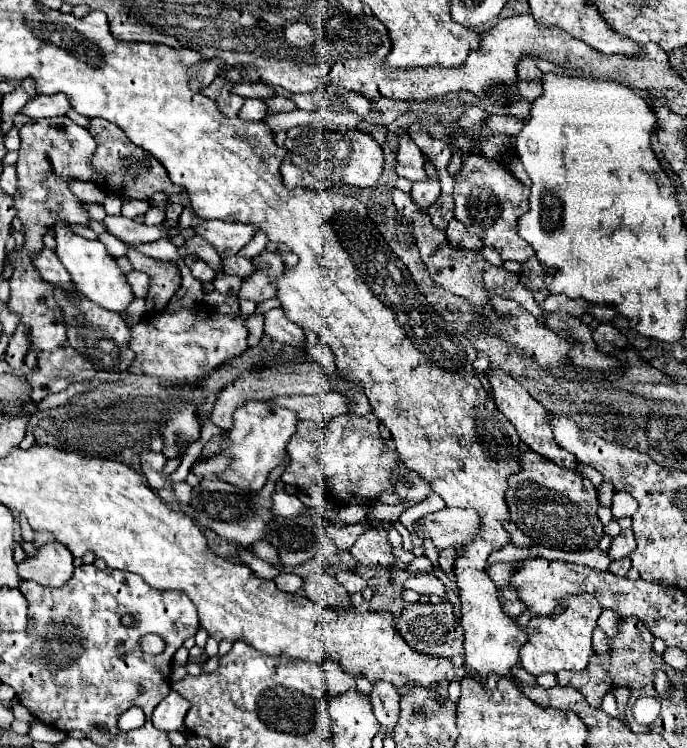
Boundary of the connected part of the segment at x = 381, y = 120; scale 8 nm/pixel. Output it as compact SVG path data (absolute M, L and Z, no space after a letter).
M383 98L375 103L375 107L380 114L375 116L375 113L371 109L365 120L369 124L389 126L399 115L408 110L410 102Z

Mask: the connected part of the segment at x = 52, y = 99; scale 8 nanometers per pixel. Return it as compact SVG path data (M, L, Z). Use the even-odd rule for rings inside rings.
M63 93L53 95L37 95L35 99L31 99L31 103L27 103L27 107L23 107L21 113L29 115L31 119L43 119L43 117L61 117L71 109L69 97Z

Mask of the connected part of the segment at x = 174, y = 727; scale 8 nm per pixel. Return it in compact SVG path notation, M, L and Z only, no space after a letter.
M169 691L169 695L155 707L153 711L153 725L161 731L181 731L183 717L189 711L189 701Z

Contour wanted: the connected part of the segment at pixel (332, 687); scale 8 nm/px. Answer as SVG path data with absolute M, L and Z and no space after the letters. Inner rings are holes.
M323 659L319 665L321 665L321 669L323 669L325 677L327 677L327 687L329 687L329 693L331 695L337 695L337 693L355 689L355 679L357 677L353 677L351 673L347 675L347 671L337 661Z

